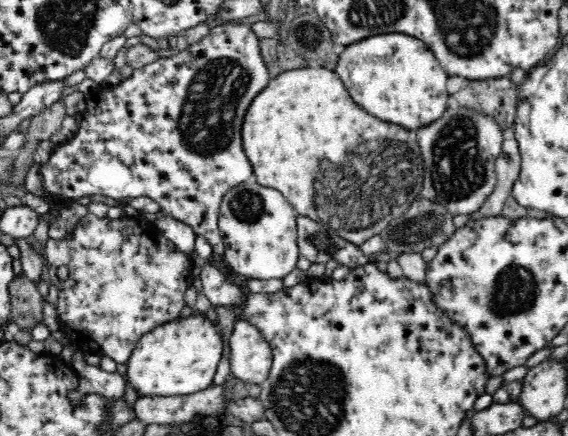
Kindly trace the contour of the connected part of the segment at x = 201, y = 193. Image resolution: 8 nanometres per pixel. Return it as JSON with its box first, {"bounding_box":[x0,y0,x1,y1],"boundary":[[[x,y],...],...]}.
{"bounding_box":[41,22,270,257],"boundary":[[[217,22],[211,26],[210,32],[200,41],[191,44],[185,51],[180,51],[173,57],[164,57],[152,64],[146,64],[142,68],[134,69],[133,73],[127,79],[116,86],[110,88],[102,86],[88,95],[86,110],[81,113],[82,118],[78,121],[78,132],[70,138],[68,144],[58,144],[51,152],[46,163],[41,164],[41,173],[44,177],[43,186],[45,190],[44,198],[73,198],[84,197],[88,195],[105,195],[110,198],[138,197],[148,196],[158,202],[162,214],[168,214],[176,221],[182,222],[192,227],[195,234],[202,234],[208,239],[208,243],[213,247],[213,253],[216,257],[222,257],[225,247],[219,229],[221,205],[230,190],[236,186],[248,182],[253,176],[251,162],[246,156],[241,139],[241,124],[244,118],[244,112],[248,108],[250,101],[266,84],[270,76],[266,70],[266,65],[260,57],[258,51],[258,38],[252,32],[248,25],[233,25],[230,22]]]}

